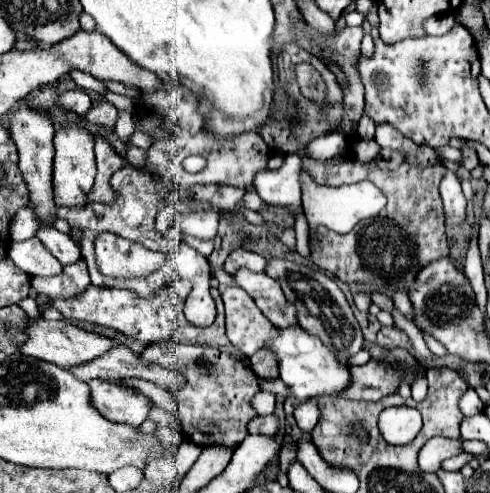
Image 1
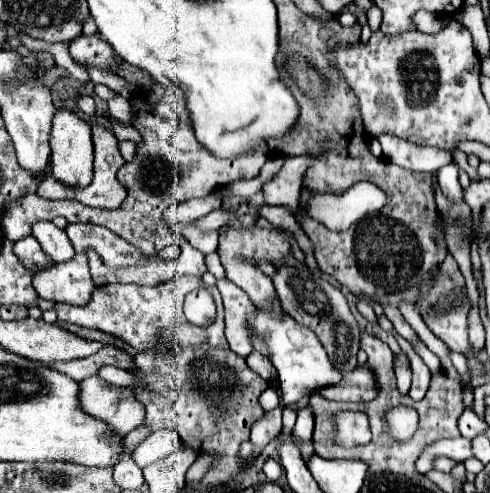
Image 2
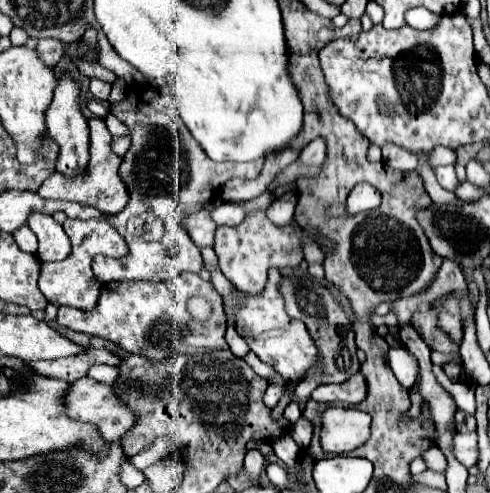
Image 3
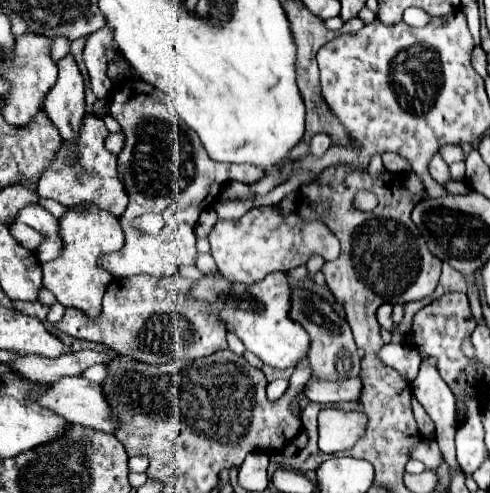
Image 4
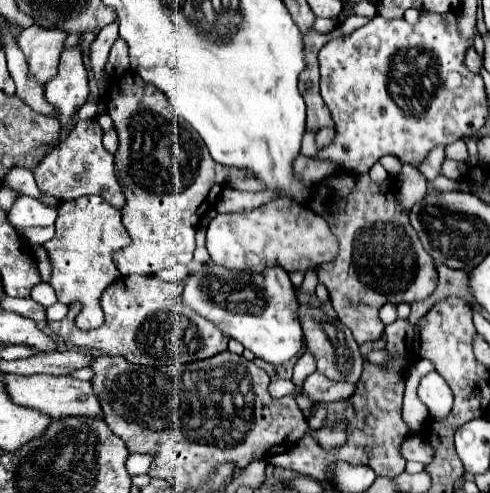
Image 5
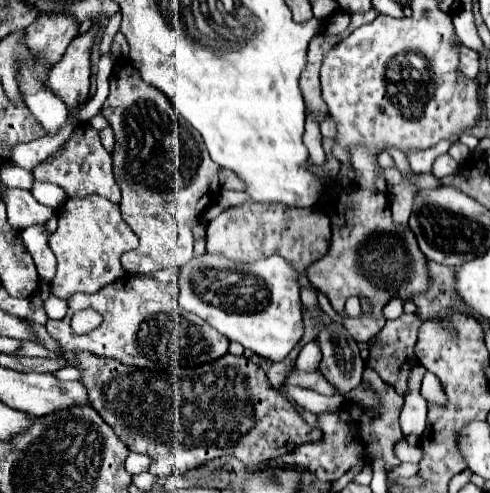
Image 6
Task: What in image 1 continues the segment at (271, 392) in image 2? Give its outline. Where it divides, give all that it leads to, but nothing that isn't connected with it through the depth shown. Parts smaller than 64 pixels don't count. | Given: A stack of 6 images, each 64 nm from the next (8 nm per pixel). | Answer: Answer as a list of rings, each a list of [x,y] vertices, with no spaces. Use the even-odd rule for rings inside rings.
[[[258,392],[254,398],[252,398],[252,406],[258,410],[258,414],[272,414],[276,410],[276,396],[270,394],[270,392]]]

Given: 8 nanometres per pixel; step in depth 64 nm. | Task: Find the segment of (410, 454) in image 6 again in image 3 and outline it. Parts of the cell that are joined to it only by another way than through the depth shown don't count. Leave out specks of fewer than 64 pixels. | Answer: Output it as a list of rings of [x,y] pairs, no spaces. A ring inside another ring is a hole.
[[[432,444],[432,446],[430,446],[428,450],[424,450],[420,456],[424,458],[424,462],[426,462],[426,466],[428,466],[430,470],[436,470],[436,472],[444,472],[444,470],[446,470],[446,458],[444,458],[444,454],[440,452],[440,448],[438,448],[436,444]]]

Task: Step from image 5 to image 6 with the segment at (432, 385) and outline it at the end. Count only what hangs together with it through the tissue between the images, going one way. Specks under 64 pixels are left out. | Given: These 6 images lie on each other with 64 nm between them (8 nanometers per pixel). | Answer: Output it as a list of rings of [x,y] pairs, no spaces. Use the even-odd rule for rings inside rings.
[[[426,372],[426,374],[424,374],[420,394],[422,394],[426,400],[432,400],[432,402],[444,402],[444,392],[442,392],[442,388],[440,388],[440,382],[438,382],[438,378],[436,378],[432,372]]]

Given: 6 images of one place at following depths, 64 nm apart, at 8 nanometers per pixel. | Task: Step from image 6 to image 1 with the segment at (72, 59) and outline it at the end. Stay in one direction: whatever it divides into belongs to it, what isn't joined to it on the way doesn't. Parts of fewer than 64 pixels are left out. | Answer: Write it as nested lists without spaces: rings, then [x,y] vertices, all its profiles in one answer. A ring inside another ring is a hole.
[[[60,124],[54,134],[54,200],[60,206],[84,206],[86,192],[92,190],[94,176],[96,176],[96,162],[94,162],[94,140],[86,128],[76,124]]]

